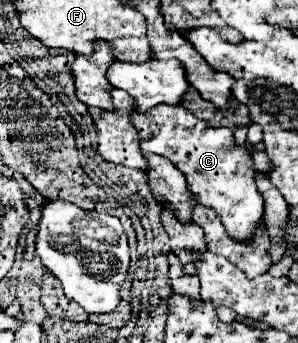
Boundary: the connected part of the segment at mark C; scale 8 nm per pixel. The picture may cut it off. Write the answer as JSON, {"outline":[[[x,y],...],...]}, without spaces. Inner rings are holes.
{"outline":[[[156,106],[152,114],[134,114],[134,126],[142,140],[142,150],[168,158],[188,180],[190,192],[202,206],[210,206],[220,214],[226,232],[248,244],[256,236],[256,228],[264,220],[264,196],[256,186],[256,170],[250,150],[238,144],[230,144],[230,128],[212,128],[208,122],[198,120],[190,110],[182,106]]]}

